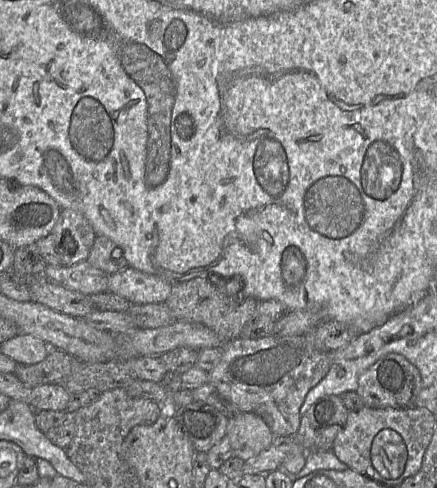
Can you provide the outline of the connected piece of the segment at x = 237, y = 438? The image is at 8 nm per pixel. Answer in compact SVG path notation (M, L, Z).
M234 412L229 416L226 437L234 457L246 461L269 448L275 436L260 415L253 412Z

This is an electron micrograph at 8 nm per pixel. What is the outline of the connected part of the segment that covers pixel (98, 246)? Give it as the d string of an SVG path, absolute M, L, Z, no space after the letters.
M97 236L86 261L111 275L128 268L122 249L105 236Z

